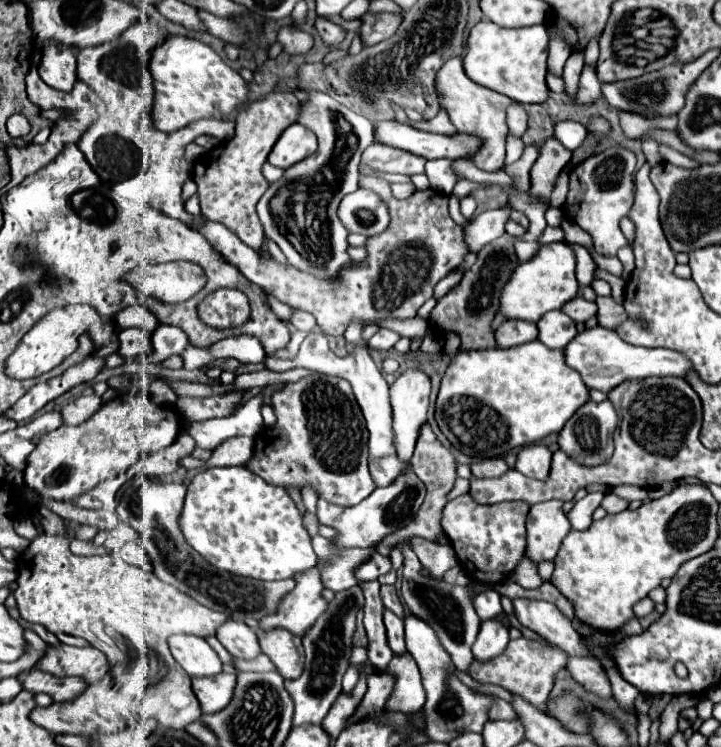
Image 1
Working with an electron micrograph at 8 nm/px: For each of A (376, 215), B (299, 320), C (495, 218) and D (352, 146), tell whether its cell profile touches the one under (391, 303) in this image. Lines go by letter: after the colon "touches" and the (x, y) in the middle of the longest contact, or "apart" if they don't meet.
A: touches (384, 203)
B: touches (310, 314)
C: touches (464, 239)
D: touches (316, 275)

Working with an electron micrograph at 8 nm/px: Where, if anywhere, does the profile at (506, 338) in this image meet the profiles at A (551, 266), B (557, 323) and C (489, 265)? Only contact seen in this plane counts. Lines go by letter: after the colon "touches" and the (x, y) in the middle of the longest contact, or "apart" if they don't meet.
A: touches (520, 319)
B: touches (537, 329)
C: touches (494, 339)

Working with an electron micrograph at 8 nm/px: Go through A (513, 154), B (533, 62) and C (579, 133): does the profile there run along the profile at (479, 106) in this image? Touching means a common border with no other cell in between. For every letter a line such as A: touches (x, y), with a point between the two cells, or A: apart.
A: touches (505, 149)
B: touches (484, 85)
C: apart

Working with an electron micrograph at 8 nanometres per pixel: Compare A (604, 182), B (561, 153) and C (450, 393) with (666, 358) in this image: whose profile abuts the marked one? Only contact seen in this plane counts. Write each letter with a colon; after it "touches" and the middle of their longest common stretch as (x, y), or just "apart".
A: apart
B: apart
C: touches (574, 369)

